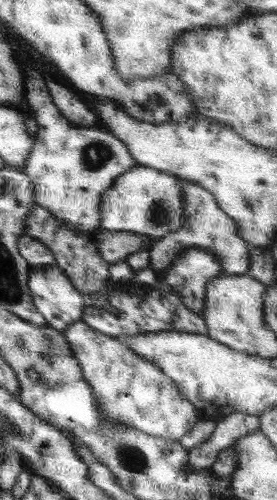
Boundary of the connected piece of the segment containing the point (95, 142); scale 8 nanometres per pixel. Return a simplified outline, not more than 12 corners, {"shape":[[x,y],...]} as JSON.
{"shape":[[31,61],[33,200],[94,235],[99,197],[138,165],[98,124],[71,123]]}

